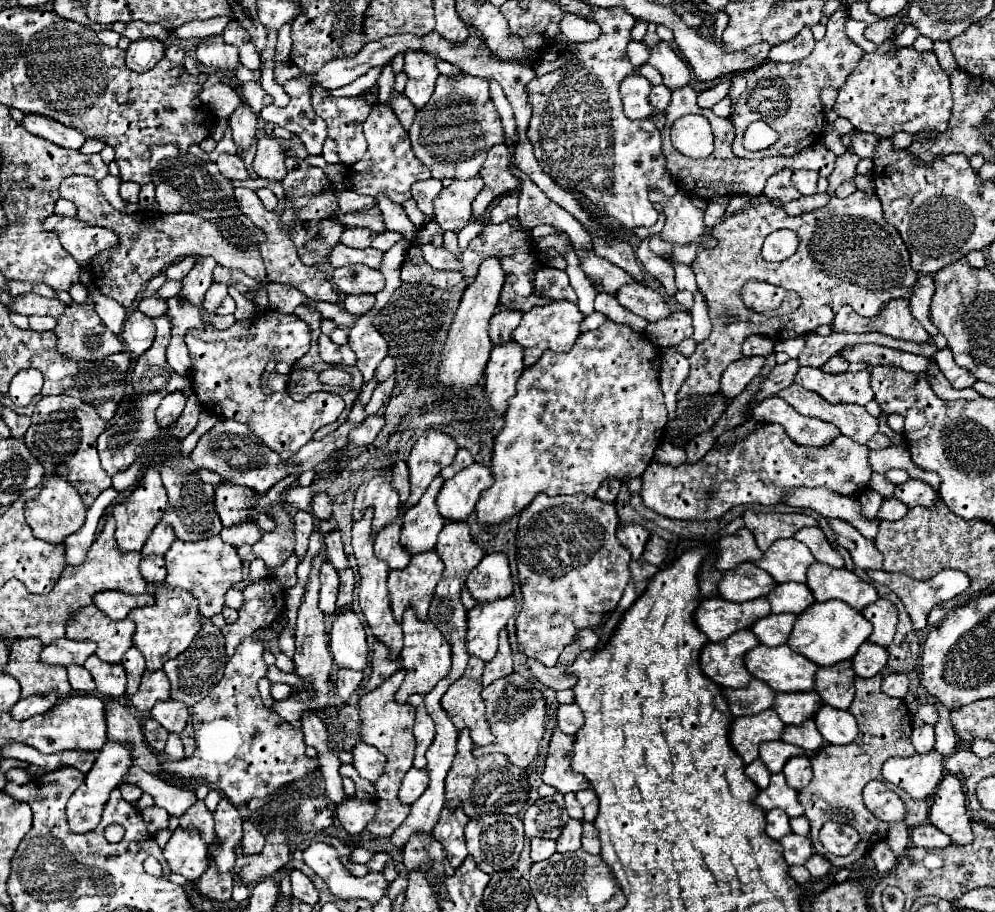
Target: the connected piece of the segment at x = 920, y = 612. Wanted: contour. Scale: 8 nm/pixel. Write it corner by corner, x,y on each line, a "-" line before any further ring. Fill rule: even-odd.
867,570
867,576
875,582
881,582
881,584
889,586
899,596
899,600
903,602
907,614
911,616
911,622
913,622
915,630
923,630
927,626
927,614
935,604
947,602
947,600
955,598
957,594
961,594
969,588
969,578
961,570
943,570
935,578
925,580
925,582
913,580
911,576
905,576
905,574
899,574
899,572
885,572
885,570

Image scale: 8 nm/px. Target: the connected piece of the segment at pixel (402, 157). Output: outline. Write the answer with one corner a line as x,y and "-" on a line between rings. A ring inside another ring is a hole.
375,104
371,108
371,114
365,120
363,128
365,128
365,138
367,138
369,148
367,148
365,156
347,170
347,180
353,184
353,190
361,192
363,196
377,198
379,194
385,194
385,196
389,196
389,200
403,204
407,198
411,198
409,188
413,182
431,178
429,168
425,168
421,164
421,160
413,154
409,134
403,130
399,120
395,118
395,112
391,106

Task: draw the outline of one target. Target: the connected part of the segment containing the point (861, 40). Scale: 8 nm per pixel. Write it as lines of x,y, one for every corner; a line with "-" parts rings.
848,16
846,21
846,34
865,53
869,53
874,51
877,46
864,37
866,26
867,24
865,22
853,20
850,16

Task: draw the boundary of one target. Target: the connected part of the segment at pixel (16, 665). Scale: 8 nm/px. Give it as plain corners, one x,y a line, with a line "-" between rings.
37,638
15,640
9,652
9,662
5,664
3,672
11,674
21,684
23,698
33,694
49,694
51,690
57,690
59,698
69,696
71,686
67,680
67,670
63,666
41,664
41,650
43,644

